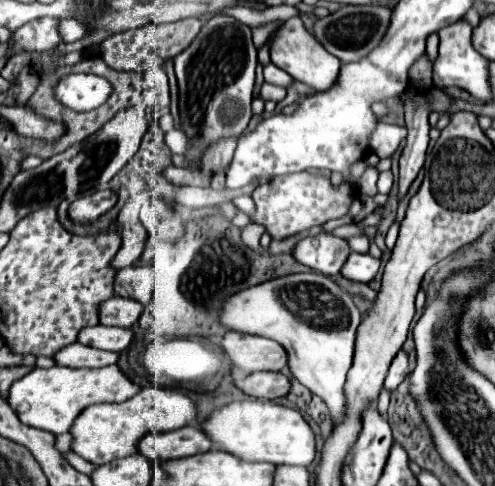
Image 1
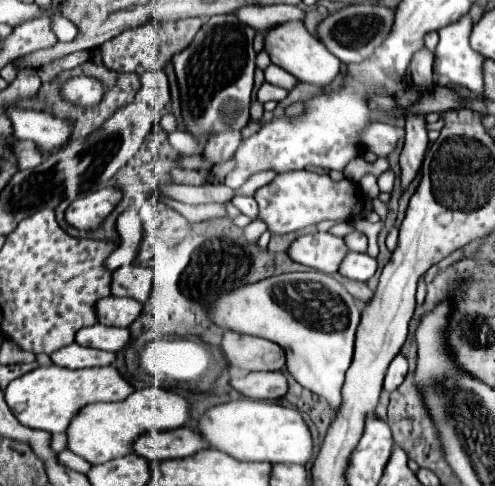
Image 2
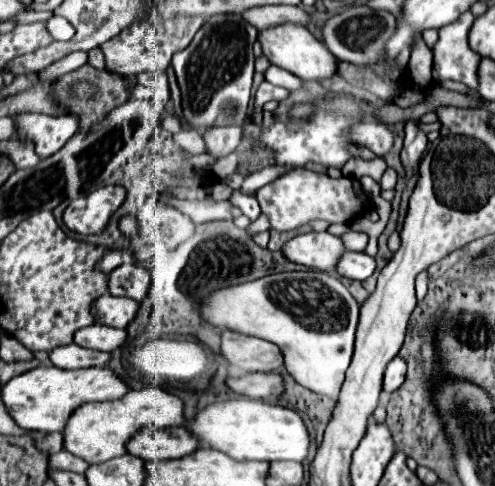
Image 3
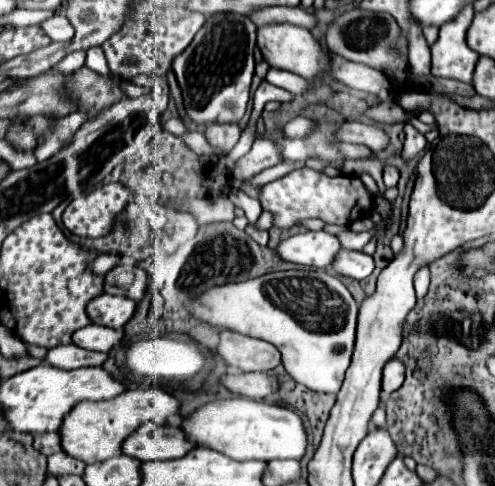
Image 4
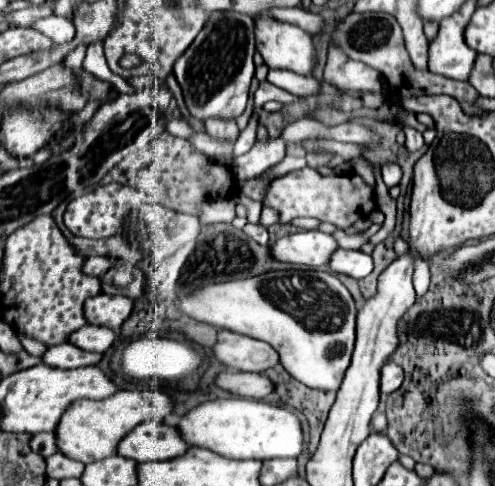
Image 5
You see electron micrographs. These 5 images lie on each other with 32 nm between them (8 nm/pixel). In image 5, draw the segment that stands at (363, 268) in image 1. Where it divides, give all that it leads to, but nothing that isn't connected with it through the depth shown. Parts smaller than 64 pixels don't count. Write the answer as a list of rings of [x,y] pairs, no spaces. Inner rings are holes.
[[[338,248],[332,254],[332,260],[330,260],[328,268],[334,274],[346,274],[346,276],[352,276],[352,278],[360,280],[360,278],[366,278],[372,272],[374,262],[372,262],[372,256],[368,256],[360,250]]]

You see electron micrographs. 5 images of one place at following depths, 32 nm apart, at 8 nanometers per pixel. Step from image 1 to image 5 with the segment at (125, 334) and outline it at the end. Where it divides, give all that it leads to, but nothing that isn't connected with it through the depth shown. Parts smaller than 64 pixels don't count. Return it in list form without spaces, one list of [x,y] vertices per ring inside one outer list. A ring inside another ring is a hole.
[[[84,326],[76,332],[72,332],[70,342],[82,350],[88,352],[106,352],[114,342],[118,340],[118,332],[110,328],[100,328],[100,326]]]

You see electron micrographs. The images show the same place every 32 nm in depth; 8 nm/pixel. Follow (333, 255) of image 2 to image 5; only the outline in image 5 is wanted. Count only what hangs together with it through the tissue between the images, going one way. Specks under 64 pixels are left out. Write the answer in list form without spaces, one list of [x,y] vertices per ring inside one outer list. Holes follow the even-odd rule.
[[[308,230],[276,240],[276,244],[270,250],[272,256],[276,256],[280,262],[324,268],[328,266],[332,254],[338,250],[338,242],[334,240],[332,234],[324,234],[320,230]]]

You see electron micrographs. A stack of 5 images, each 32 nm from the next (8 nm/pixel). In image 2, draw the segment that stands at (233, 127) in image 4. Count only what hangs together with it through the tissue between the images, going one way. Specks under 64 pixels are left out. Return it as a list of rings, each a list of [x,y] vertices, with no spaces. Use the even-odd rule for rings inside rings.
[[[222,132],[222,136],[216,136],[216,140],[208,142],[208,148],[204,148],[202,156],[210,166],[226,162],[234,156],[240,140],[242,140],[240,132]]]

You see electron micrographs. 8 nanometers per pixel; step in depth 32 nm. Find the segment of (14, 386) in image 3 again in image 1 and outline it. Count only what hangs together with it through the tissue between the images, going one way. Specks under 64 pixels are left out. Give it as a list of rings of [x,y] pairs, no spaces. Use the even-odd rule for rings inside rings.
[[[116,364],[98,370],[52,366],[48,370],[34,368],[24,378],[16,380],[16,384],[12,384],[10,388],[8,404],[26,426],[40,428],[58,436],[70,432],[74,420],[82,414],[84,408],[98,402],[124,402],[136,396],[138,392],[140,386],[134,384]]]

